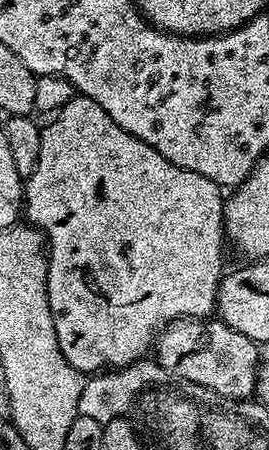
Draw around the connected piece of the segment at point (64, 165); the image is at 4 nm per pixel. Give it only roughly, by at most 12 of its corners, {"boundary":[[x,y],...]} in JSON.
{"boundary":[[75,95],[26,219],[57,342],[124,368],[216,311],[225,192]]}

